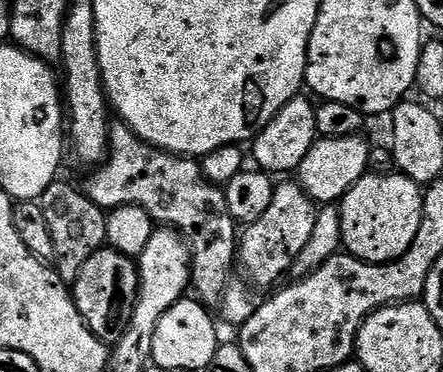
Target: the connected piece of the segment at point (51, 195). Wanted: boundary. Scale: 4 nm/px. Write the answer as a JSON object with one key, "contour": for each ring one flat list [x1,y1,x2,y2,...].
{"contour":[[54,180,52,185,45,188,39,204,43,219,47,219,47,231,51,231,55,272,62,281,72,283,76,281,83,263,87,263,87,259,91,259,91,255,95,255,95,251,99,251,106,244,107,213,78,186,76,189,61,180]]}

